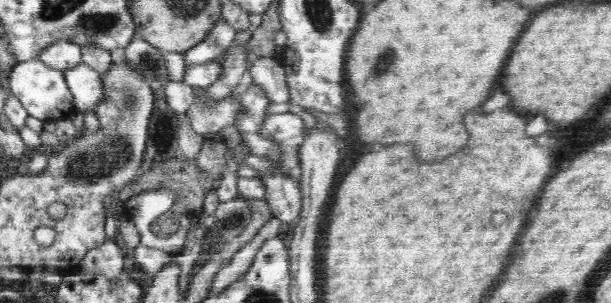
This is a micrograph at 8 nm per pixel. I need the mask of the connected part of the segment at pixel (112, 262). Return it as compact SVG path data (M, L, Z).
M105 239L102 246L88 250L81 260L79 272L103 274L108 278L116 278L123 270L124 253L122 248L112 239Z

